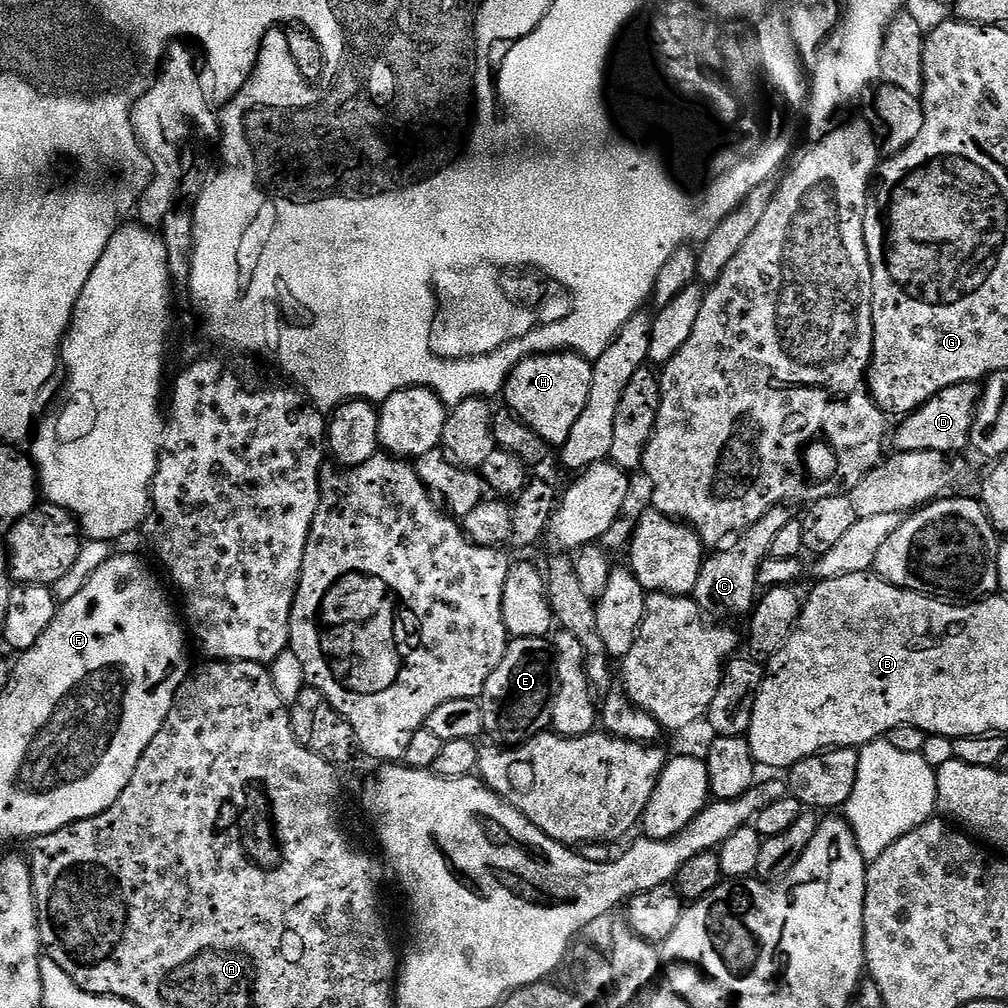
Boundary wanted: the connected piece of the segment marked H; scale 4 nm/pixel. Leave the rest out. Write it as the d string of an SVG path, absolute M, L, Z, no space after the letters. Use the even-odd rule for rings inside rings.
M549 352L527 356L512 368L502 389L507 411L512 412L549 446L559 446L570 438L570 430L590 398L593 361L577 352Z

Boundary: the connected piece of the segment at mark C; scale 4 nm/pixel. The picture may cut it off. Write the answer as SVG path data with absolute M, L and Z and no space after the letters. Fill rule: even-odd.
M779 504L770 510L766 510L766 514L762 514L762 518L758 518L758 522L754 522L750 527L745 528L731 541L732 549L729 552L720 552L724 550L716 550L716 552L707 557L702 566L702 570L698 574L698 582L694 586L691 599L696 601L701 612L705 617L712 616L744 616L747 617L752 609L756 607L758 599L758 568L762 562L770 557L770 546L777 536L789 522L794 518L794 512L789 505Z

